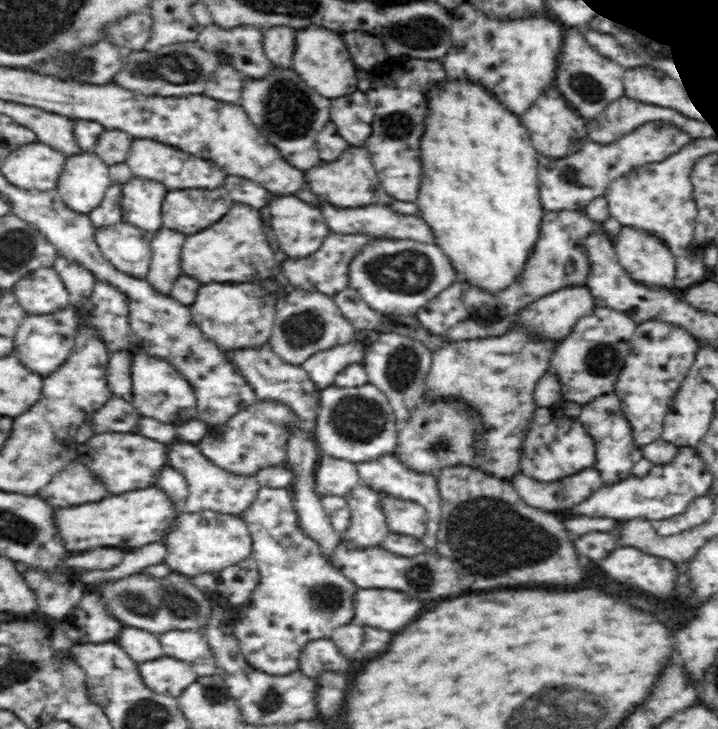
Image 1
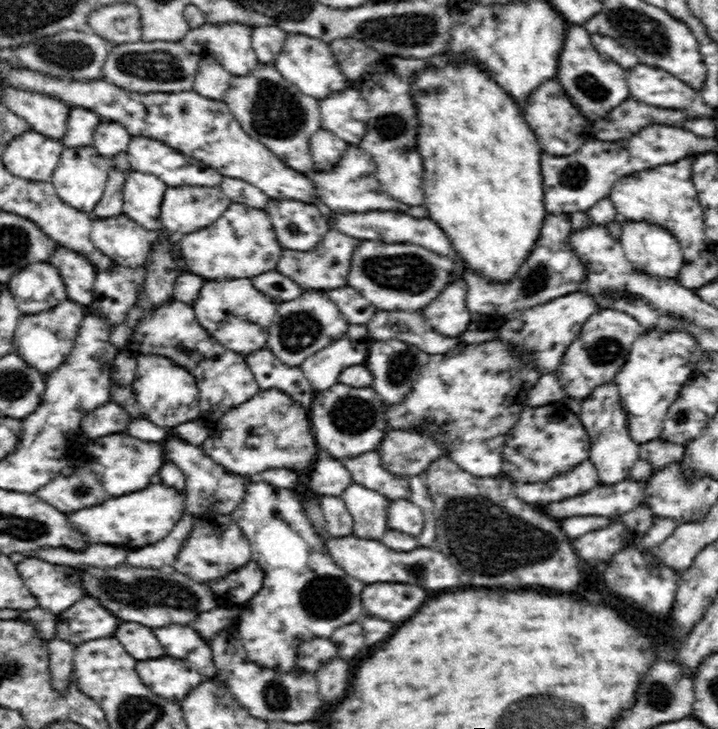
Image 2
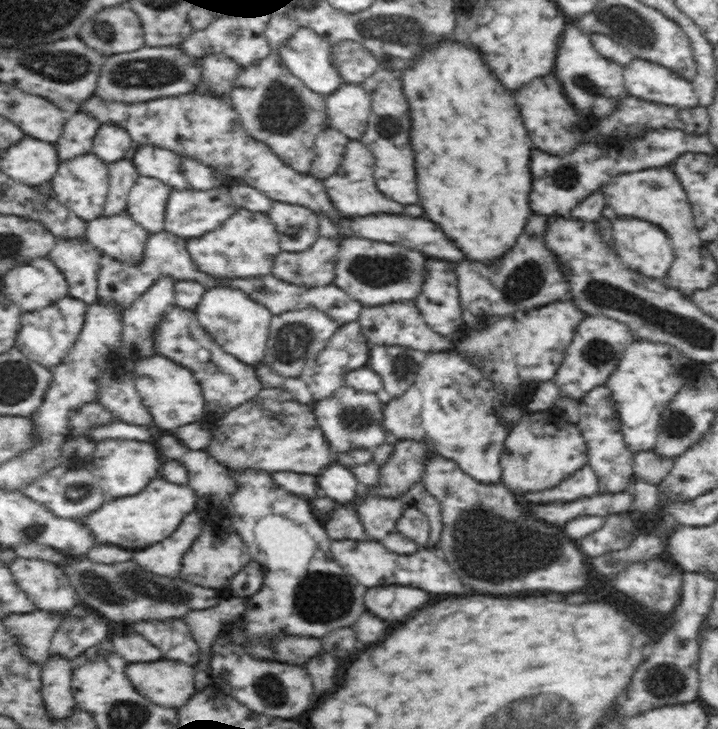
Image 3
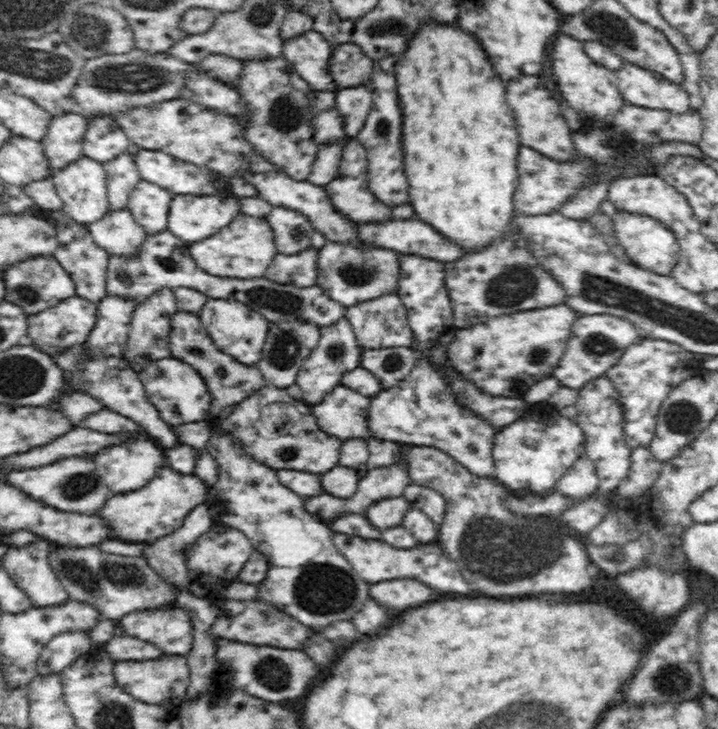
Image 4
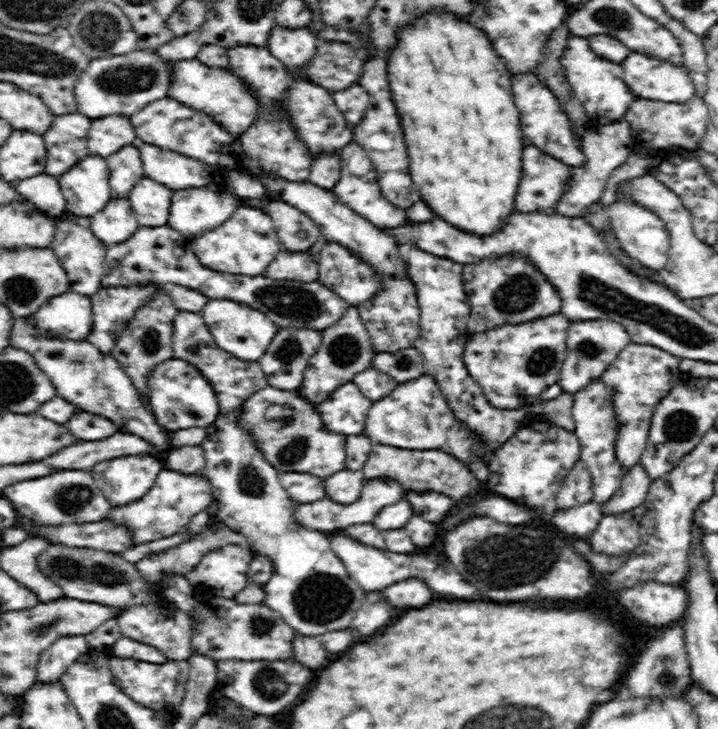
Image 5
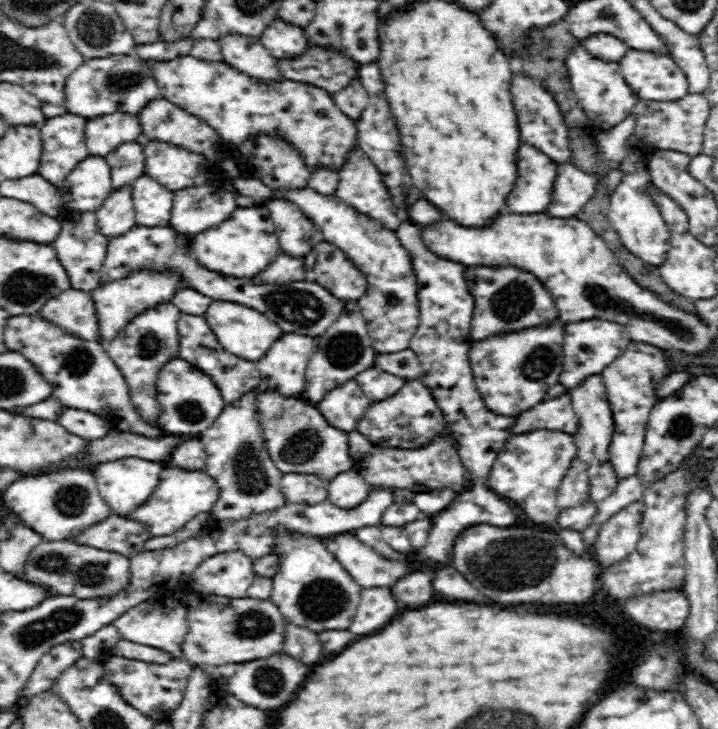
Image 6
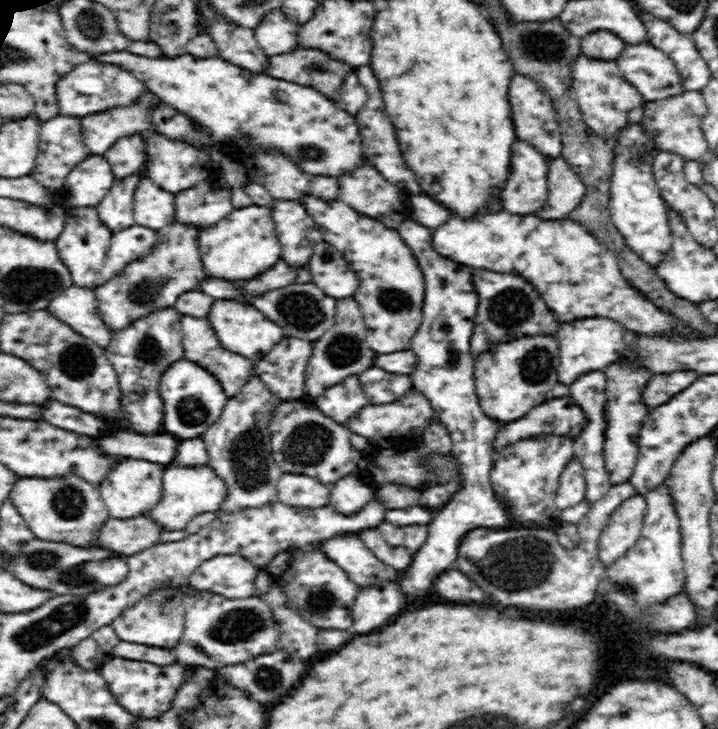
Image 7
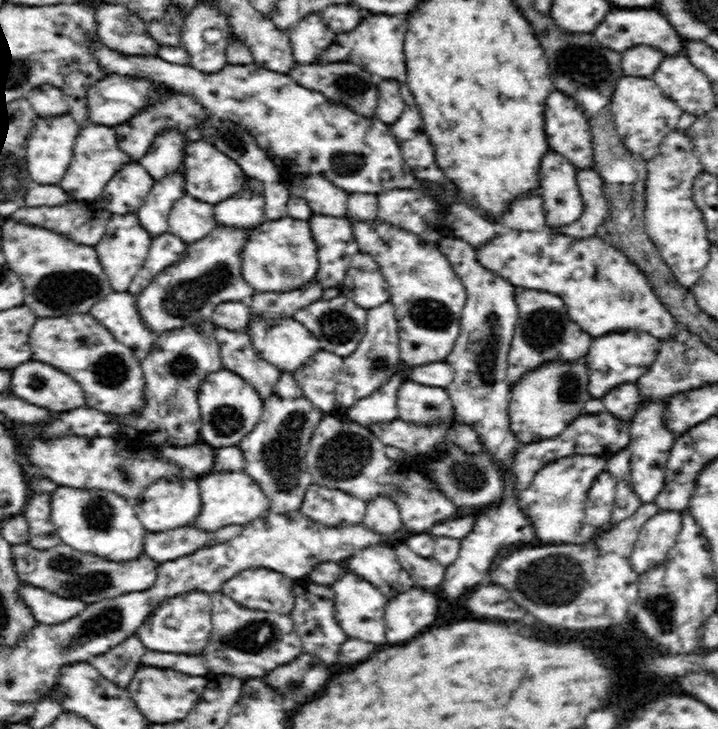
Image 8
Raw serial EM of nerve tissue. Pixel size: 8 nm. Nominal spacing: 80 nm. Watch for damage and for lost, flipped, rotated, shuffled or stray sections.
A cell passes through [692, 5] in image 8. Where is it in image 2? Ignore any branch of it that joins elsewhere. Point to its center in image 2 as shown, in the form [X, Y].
[717, 2]

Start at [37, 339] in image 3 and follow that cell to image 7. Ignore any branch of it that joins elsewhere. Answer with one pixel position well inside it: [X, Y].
[78, 307]

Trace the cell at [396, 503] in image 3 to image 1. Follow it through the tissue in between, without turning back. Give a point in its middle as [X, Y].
[369, 527]

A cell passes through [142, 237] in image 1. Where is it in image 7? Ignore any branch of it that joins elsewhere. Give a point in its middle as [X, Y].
[117, 210]

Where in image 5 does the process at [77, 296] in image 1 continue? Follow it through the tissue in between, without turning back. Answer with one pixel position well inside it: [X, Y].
[81, 253]

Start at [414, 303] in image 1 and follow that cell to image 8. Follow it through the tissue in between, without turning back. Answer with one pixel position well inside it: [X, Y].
[365, 284]

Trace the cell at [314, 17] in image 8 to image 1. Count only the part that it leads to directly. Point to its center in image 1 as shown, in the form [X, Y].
[321, 58]

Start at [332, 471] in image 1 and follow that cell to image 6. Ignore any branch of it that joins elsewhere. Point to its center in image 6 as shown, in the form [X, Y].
[349, 490]

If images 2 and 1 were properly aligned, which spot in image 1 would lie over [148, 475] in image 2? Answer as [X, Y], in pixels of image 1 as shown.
[147, 475]

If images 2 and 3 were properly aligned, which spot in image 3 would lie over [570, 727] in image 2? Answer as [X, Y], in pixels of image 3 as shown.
[573, 721]

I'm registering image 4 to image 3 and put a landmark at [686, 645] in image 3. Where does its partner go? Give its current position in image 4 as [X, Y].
[692, 644]

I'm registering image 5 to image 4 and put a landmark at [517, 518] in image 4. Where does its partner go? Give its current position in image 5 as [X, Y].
[516, 524]

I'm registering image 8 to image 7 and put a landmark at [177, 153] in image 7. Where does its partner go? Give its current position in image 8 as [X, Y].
[215, 163]

